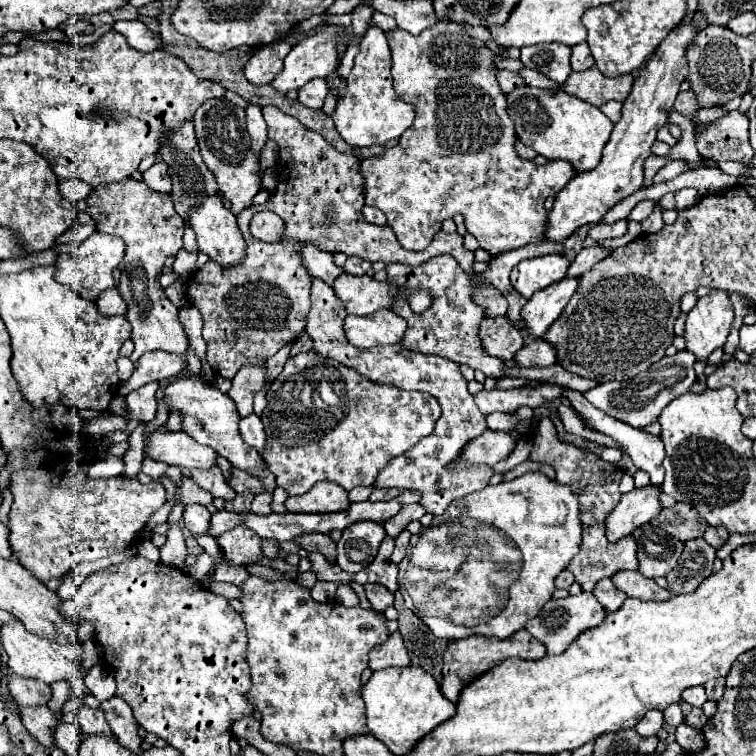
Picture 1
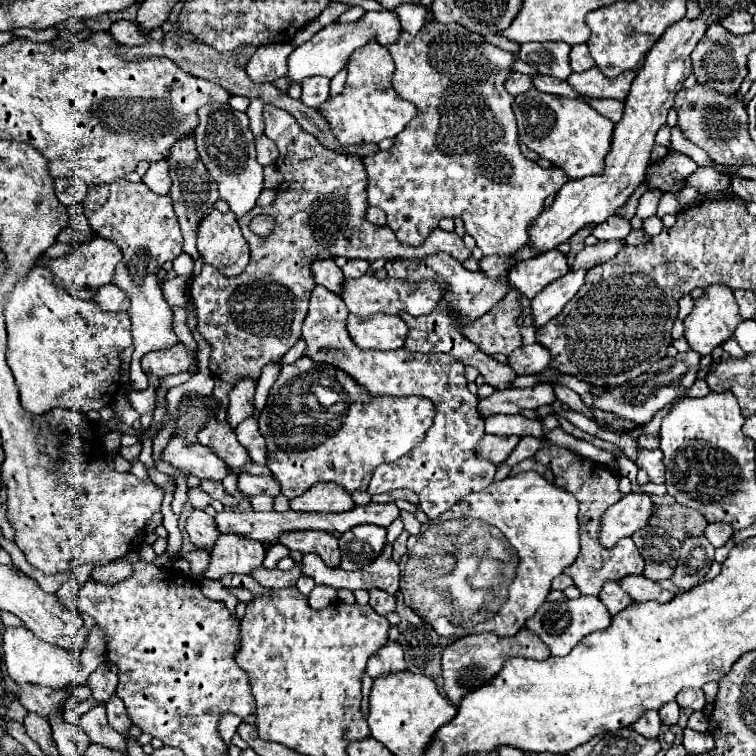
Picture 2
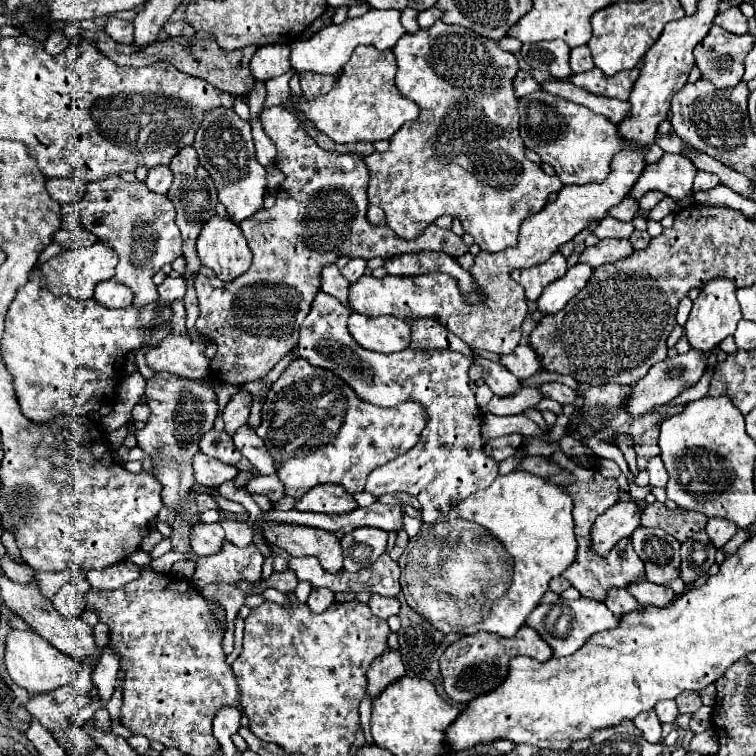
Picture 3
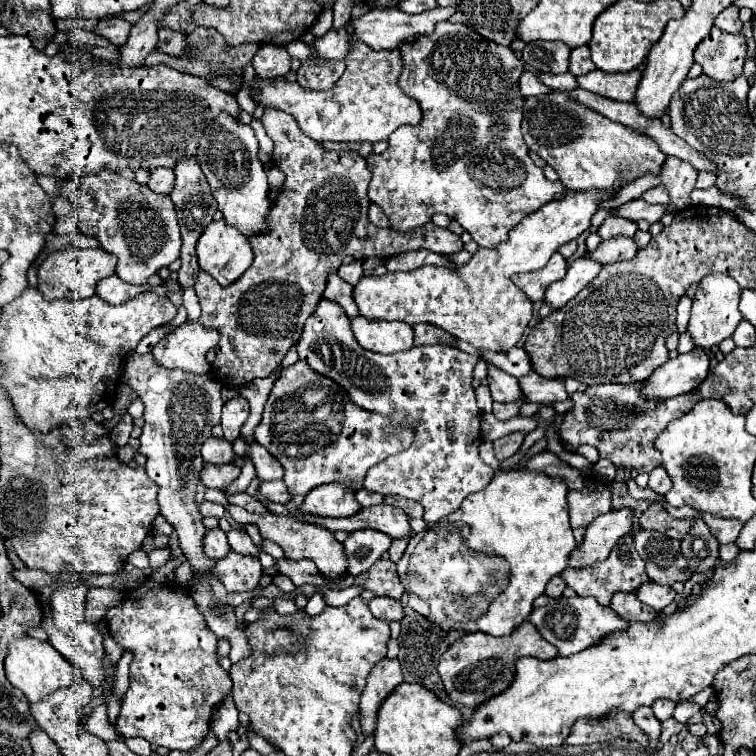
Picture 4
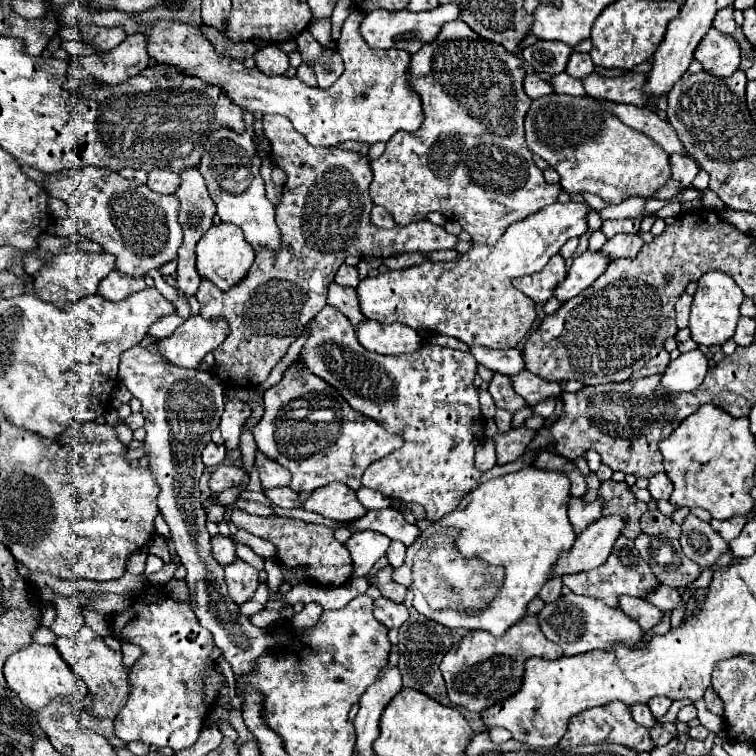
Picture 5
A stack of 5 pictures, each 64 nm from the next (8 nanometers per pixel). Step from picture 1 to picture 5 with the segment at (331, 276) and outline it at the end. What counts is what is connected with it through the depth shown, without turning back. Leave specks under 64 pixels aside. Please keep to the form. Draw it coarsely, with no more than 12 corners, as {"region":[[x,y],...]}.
{"region":[[332,282],[328,304],[356,326],[364,320],[356,288]]}

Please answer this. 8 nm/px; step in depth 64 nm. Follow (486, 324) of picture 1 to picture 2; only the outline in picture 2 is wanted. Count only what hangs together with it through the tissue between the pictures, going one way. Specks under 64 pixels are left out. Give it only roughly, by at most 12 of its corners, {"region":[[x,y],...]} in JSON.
{"region":[[512,286],[492,310],[462,334],[484,354],[522,346],[520,290]]}

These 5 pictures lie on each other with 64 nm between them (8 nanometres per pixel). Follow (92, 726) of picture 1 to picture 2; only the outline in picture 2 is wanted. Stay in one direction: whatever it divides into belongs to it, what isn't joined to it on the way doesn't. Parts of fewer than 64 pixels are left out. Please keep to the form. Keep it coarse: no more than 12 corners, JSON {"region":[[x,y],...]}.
{"region":[[102,704],[82,714],[90,742],[126,754]]}

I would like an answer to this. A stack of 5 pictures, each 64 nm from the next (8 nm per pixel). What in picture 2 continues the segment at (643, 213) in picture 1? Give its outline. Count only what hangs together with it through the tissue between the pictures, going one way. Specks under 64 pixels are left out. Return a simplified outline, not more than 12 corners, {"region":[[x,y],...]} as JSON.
{"region":[[648,190],[640,198],[636,216],[654,216],[662,192]]}

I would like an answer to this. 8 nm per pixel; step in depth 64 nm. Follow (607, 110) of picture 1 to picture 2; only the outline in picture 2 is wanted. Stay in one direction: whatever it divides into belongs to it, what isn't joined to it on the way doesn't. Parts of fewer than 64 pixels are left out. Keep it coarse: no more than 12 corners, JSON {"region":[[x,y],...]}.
{"region":[[594,100],[588,102],[596,112],[610,118],[614,124],[622,118],[624,104],[618,100]]}

